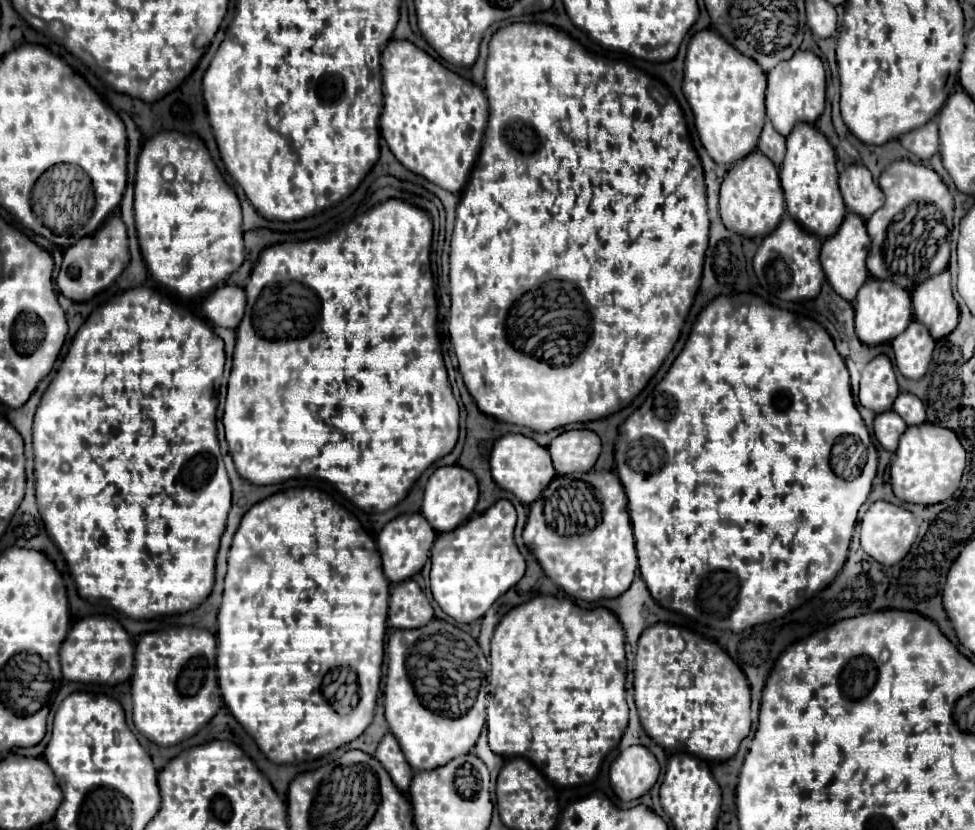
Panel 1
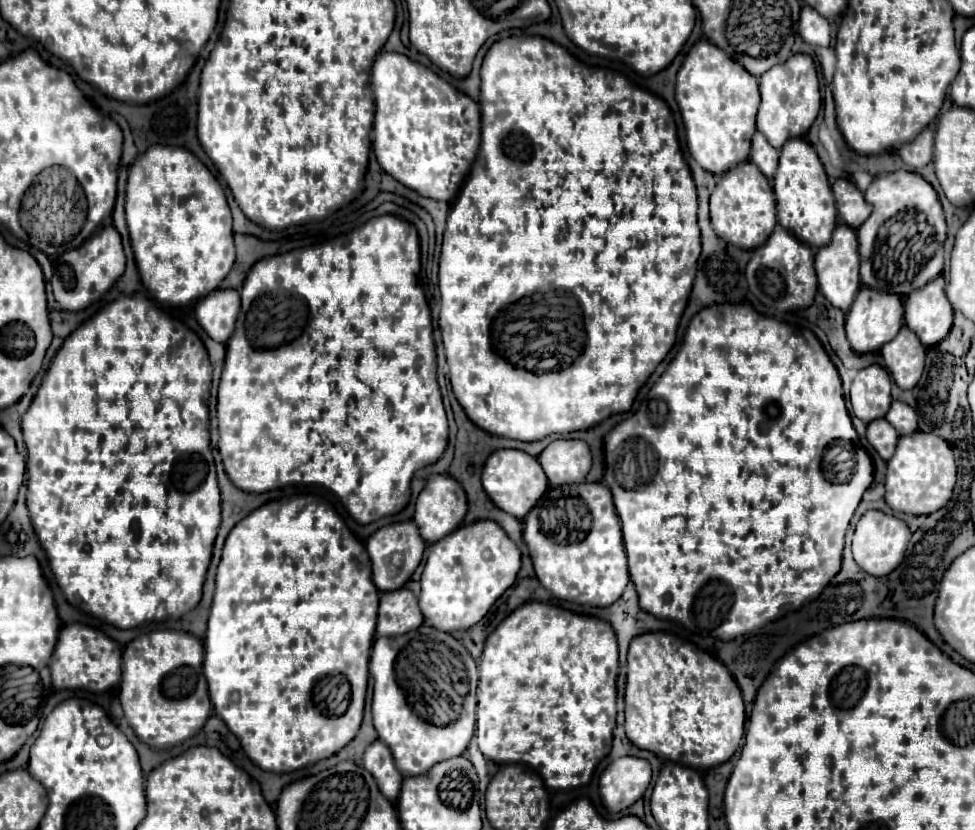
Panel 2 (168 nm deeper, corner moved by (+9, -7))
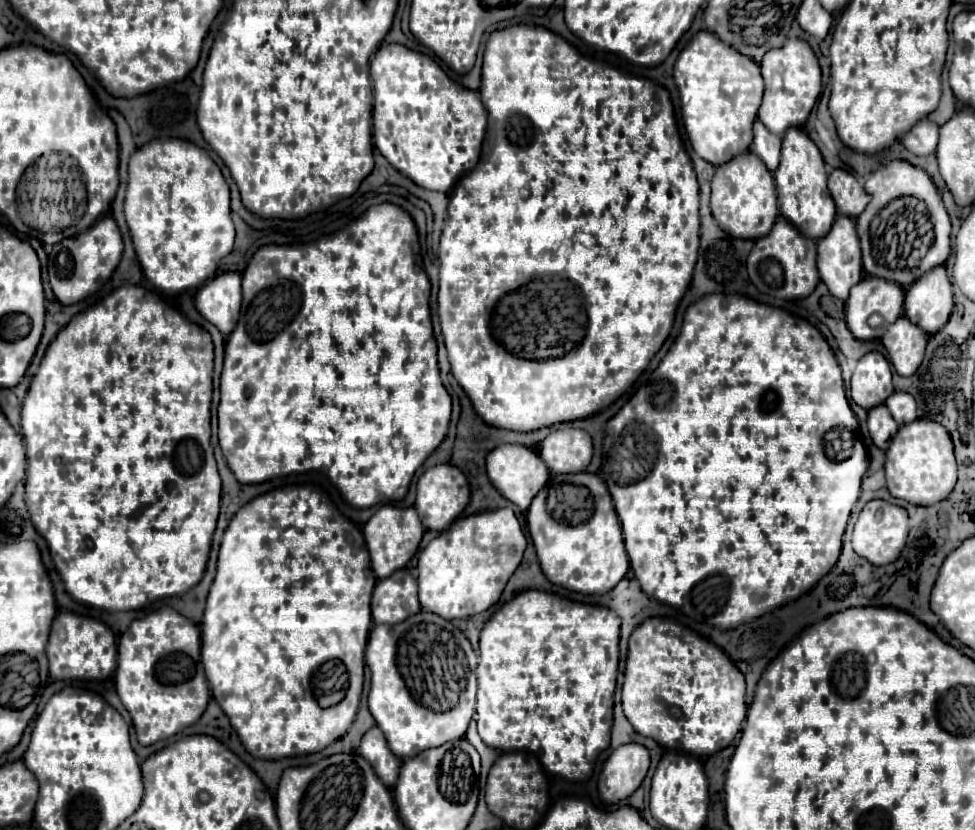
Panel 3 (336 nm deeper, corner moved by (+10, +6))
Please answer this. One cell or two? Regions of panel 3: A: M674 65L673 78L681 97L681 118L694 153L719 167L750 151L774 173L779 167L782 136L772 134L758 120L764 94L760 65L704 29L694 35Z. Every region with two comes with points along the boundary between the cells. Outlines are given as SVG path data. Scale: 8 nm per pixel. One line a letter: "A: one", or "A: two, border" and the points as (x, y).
A: two, border (757, 118), (753, 122), (753, 136), (749, 150)

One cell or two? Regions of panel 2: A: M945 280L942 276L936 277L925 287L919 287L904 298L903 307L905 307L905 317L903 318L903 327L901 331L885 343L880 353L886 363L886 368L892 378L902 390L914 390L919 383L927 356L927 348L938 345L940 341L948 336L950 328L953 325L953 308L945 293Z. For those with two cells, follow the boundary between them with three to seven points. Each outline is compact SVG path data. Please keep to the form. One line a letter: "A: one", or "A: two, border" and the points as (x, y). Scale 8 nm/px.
A: two, border (904, 324), (916, 336), (926, 348)

